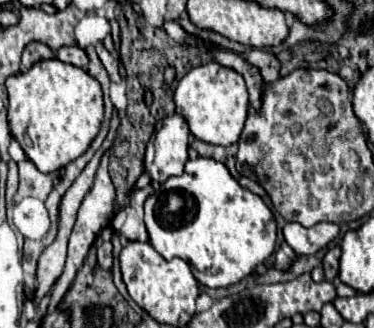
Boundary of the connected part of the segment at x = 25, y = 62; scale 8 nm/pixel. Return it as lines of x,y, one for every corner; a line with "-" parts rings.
30,43
22,55
22,69
28,71
34,63
44,61
44,59
54,59
54,51
46,47
44,43

